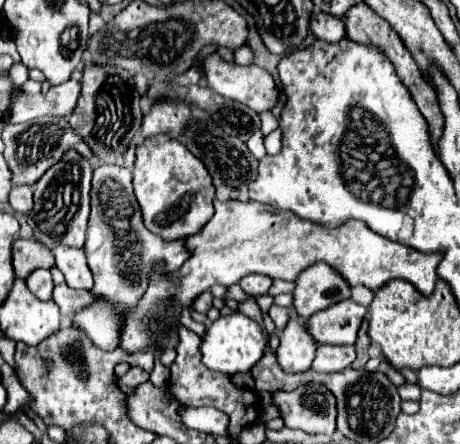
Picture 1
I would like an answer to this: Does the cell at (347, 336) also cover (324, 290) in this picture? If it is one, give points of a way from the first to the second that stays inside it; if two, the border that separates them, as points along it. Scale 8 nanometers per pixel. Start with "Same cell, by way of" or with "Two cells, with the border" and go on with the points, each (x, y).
Two cells, with the border (303, 321), (311, 318), (311, 315), (331, 307), (331, 305), (336, 305), (350, 298)

